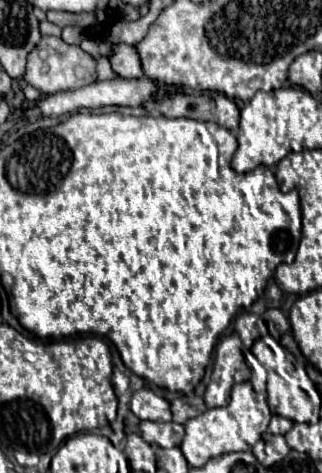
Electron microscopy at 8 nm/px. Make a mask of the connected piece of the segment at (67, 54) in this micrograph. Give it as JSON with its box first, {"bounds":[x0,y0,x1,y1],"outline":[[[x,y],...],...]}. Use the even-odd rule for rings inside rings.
{"bounds":[24,36,96,94],"outline":[[[44,36],[42,42],[30,52],[24,80],[36,86],[42,94],[76,90],[76,88],[96,82],[96,60],[90,54],[86,54],[80,46],[70,46],[62,38]]]}

